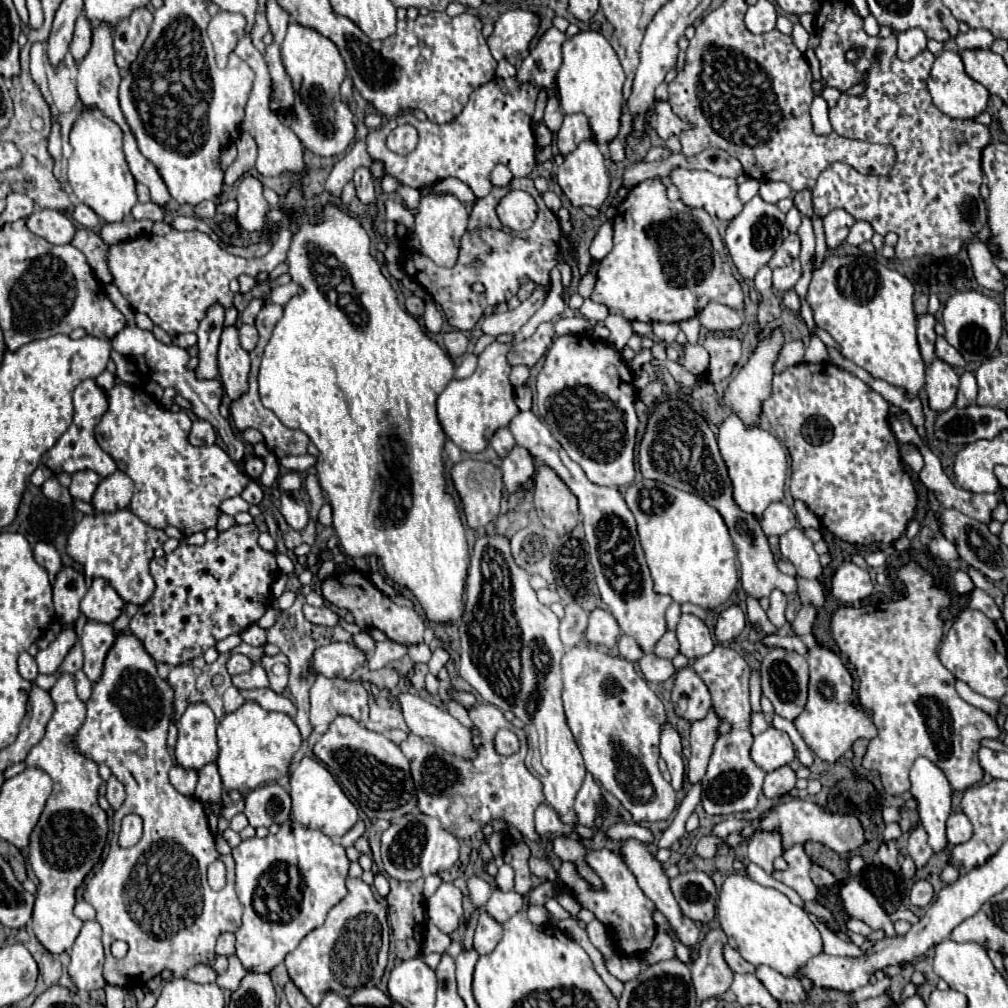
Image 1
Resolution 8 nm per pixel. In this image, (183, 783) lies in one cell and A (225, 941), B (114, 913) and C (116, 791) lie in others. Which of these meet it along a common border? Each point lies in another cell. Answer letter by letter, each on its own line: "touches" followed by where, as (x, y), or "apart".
A: apart
B: touches (174, 786)
C: apart

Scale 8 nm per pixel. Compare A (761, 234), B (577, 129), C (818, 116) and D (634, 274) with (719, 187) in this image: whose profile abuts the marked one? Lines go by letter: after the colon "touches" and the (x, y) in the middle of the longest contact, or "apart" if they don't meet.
A: touches (737, 215)
B: apart
C: apart
D: touches (699, 208)

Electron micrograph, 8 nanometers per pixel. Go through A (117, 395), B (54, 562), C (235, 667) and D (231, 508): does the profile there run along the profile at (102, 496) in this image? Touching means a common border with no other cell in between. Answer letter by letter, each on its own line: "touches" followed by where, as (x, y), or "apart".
A: touches (131, 482)
B: apart
C: apart
D: apart

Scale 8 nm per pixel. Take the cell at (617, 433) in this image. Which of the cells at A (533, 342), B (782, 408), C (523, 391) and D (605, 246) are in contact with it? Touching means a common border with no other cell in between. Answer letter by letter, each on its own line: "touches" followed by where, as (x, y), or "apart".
A: touches (548, 348)
B: apart
C: touches (533, 396)
D: apart

